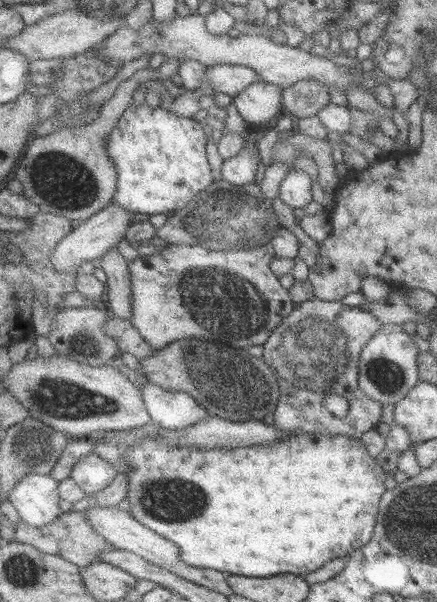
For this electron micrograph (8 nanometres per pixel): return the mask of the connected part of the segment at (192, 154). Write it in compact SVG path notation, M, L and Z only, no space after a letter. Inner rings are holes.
M133 102L126 109L122 119L110 132L107 141L108 155L115 161L119 171L119 188L111 199L126 211L170 216L174 211L186 207L200 192L212 187L212 169L206 153L208 137L206 130L194 118L182 117L160 106L150 107L144 102L137 106Z

